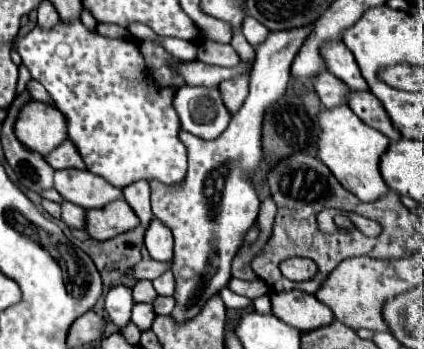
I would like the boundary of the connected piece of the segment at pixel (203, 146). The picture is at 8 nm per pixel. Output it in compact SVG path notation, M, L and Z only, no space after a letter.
M312 24L270 32L268 38L256 48L256 62L250 72L250 94L242 104L242 110L232 116L228 130L216 140L202 140L182 132L180 140L188 150L186 182L174 190L162 186L160 182L150 182L152 212L172 230L174 236L172 274L176 280L176 306L170 318L178 324L192 320L202 306L212 296L218 296L232 278L230 262L242 246L246 232L254 226L260 206L250 178L262 158L262 114L286 92L290 66L310 32Z

